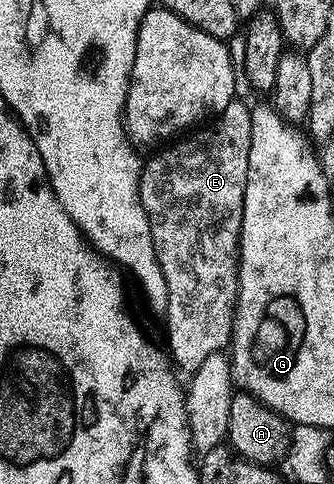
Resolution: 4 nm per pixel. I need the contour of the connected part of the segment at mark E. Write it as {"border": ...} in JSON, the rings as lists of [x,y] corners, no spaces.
{"border":[[[241,99],[230,101],[222,113],[202,127],[207,129],[199,128],[194,131],[199,133],[191,132],[186,135],[191,137],[175,140],[171,149],[159,148],[154,151],[159,153],[152,154],[150,158],[147,156],[140,175],[140,203],[150,224],[156,259],[160,263],[160,271],[164,271],[164,283],[168,283],[168,303],[164,314],[166,341],[170,344],[168,357],[186,375],[196,372],[208,355],[223,352],[229,346],[234,330],[234,304],[238,301],[238,240],[242,234],[248,151],[252,143],[250,111],[251,106],[245,105]]]}

